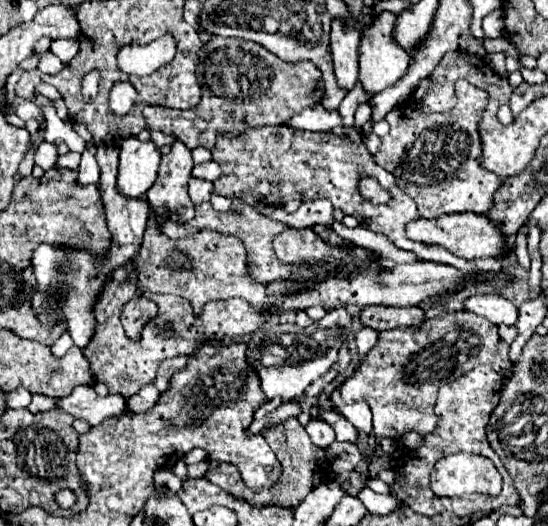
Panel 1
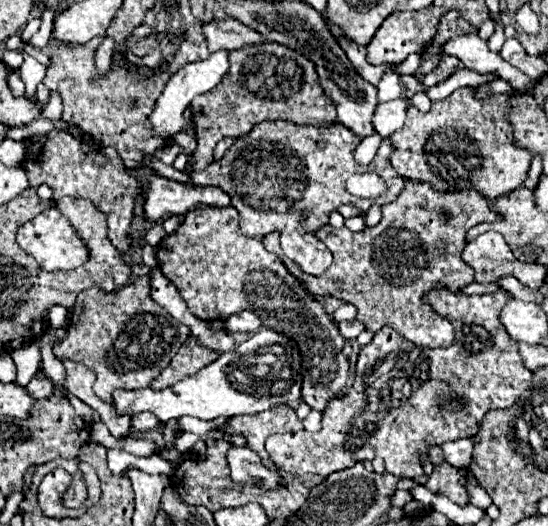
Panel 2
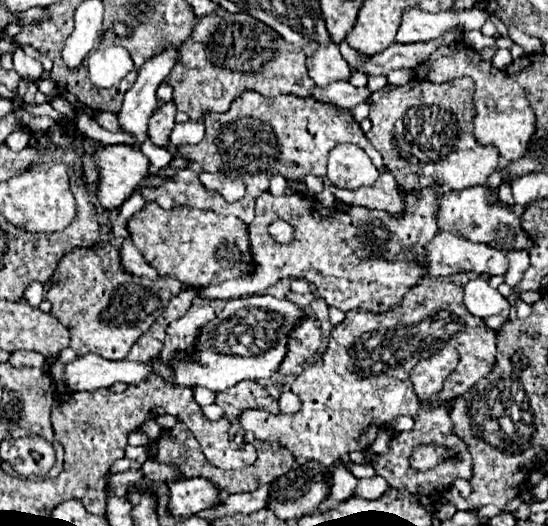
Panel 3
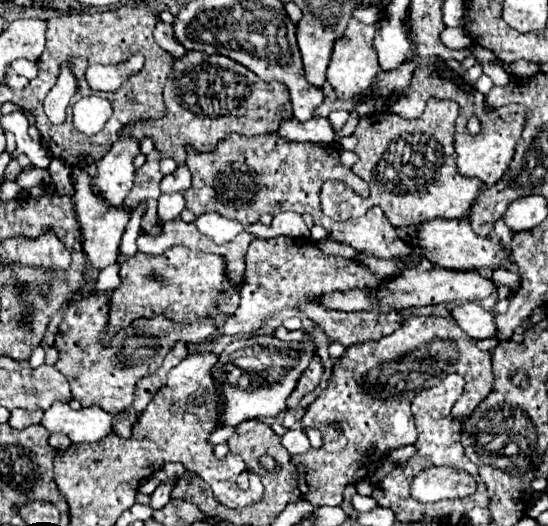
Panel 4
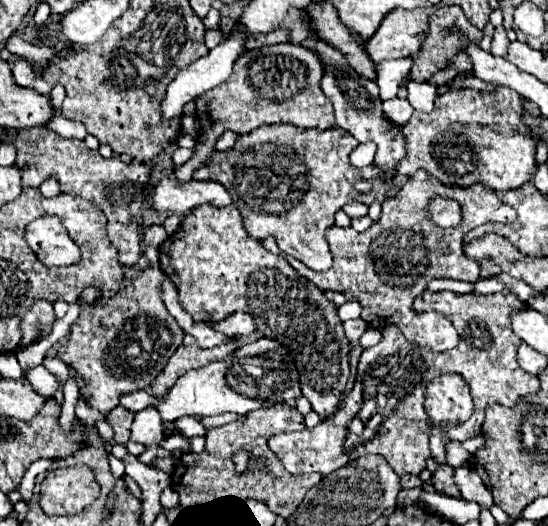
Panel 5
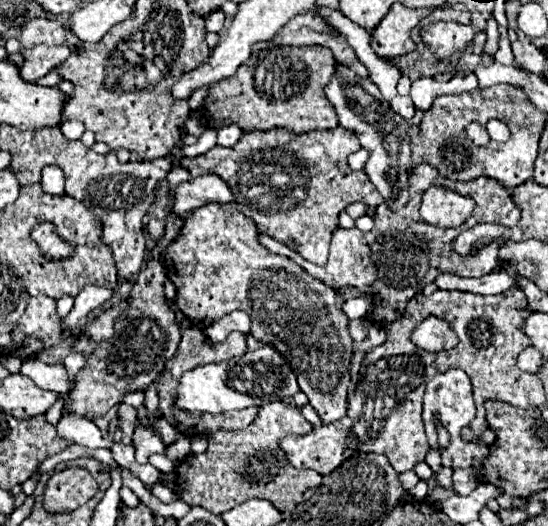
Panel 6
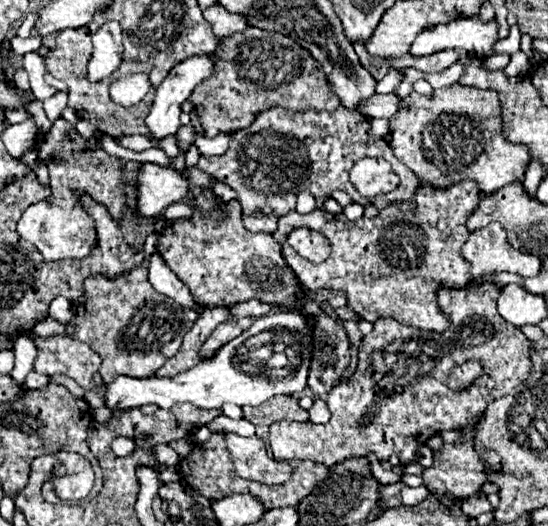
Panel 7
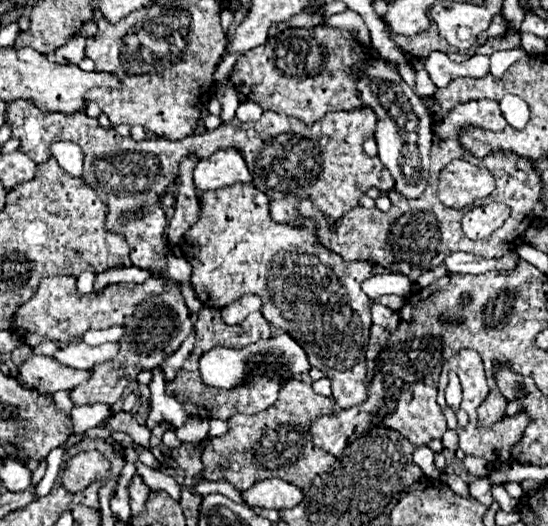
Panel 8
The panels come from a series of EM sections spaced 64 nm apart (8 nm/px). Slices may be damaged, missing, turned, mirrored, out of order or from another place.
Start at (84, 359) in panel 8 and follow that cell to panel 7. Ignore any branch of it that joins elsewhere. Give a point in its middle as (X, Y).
(35, 381)

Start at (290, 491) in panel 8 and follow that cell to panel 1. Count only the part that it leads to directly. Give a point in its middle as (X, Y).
(216, 525)

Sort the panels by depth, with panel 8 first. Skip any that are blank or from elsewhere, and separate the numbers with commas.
8, 6, 5, 2, 7, 3, 4, 1

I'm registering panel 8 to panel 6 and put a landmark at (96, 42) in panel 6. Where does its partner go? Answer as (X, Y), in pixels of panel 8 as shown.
(111, 23)

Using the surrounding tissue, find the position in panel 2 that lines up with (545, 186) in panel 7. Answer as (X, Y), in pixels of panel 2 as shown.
(541, 197)

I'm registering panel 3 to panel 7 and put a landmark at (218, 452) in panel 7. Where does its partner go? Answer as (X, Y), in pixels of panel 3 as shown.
(183, 434)

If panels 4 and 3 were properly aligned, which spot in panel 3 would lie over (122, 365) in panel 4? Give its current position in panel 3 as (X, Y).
(122, 317)

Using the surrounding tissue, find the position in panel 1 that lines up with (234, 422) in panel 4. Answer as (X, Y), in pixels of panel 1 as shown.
(259, 408)

